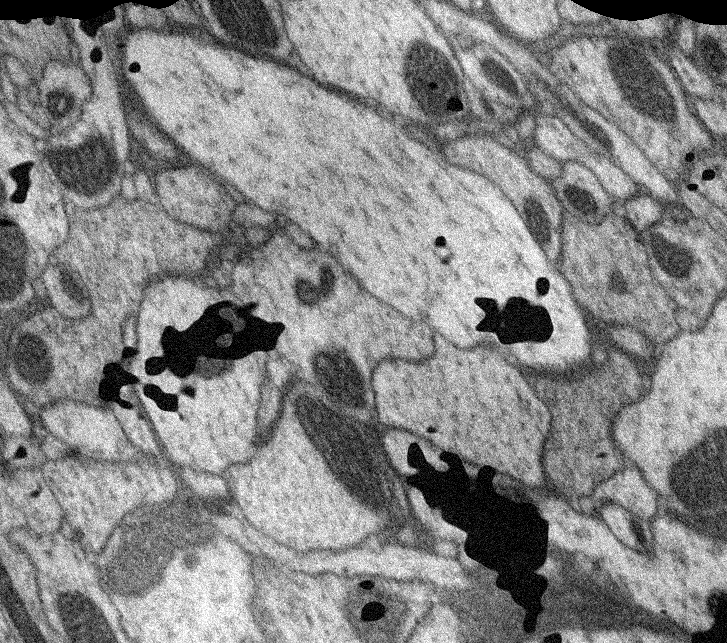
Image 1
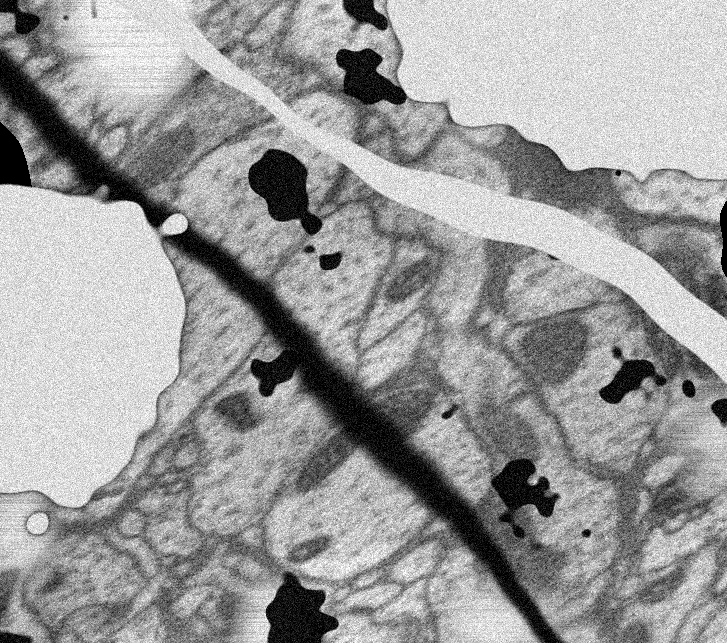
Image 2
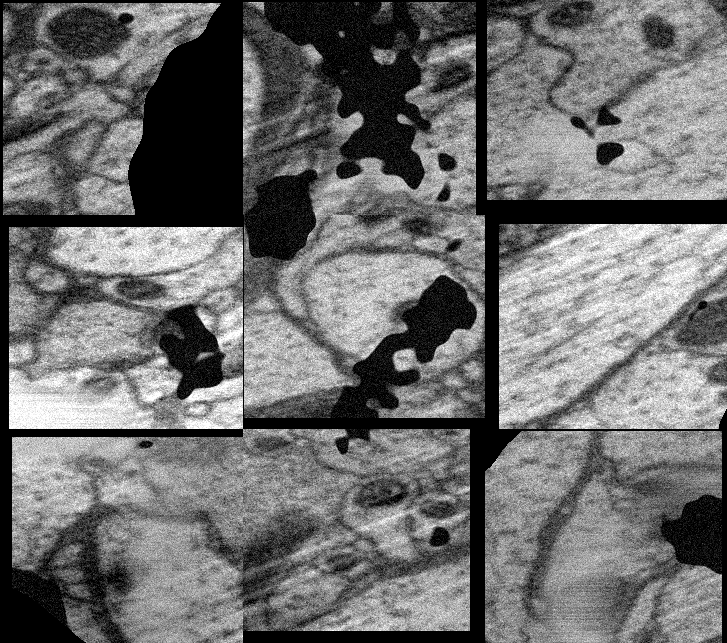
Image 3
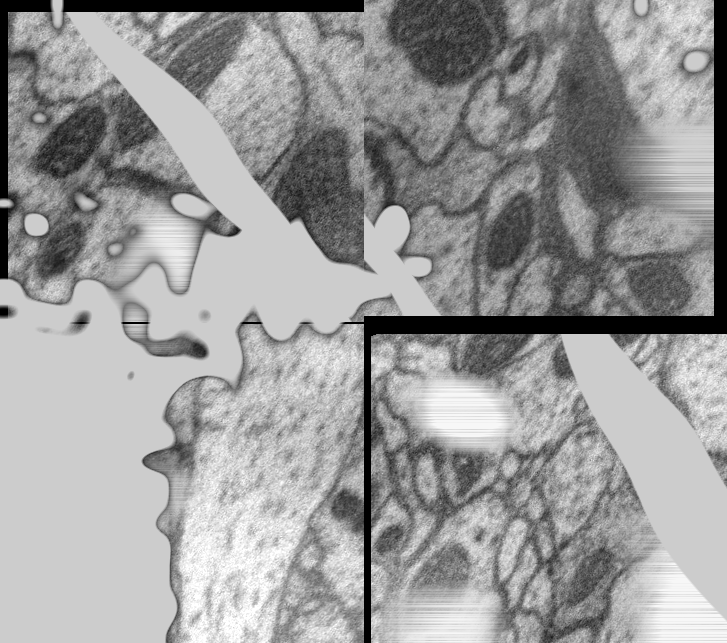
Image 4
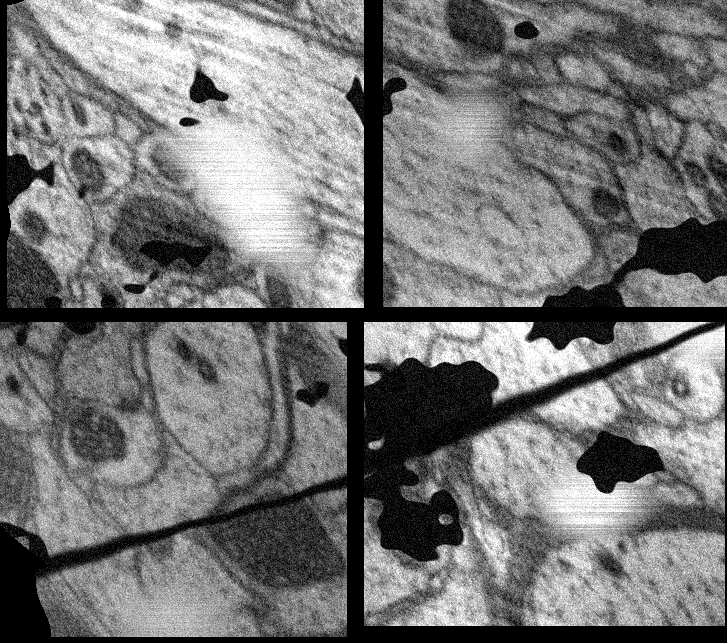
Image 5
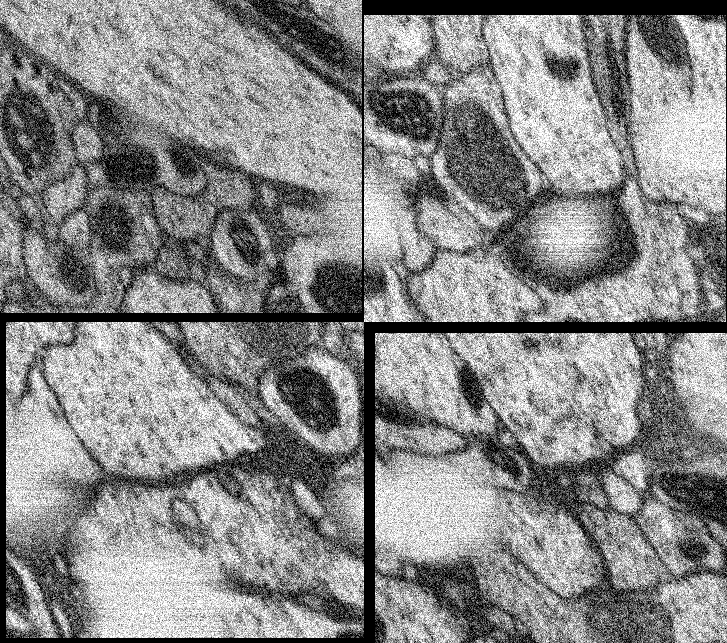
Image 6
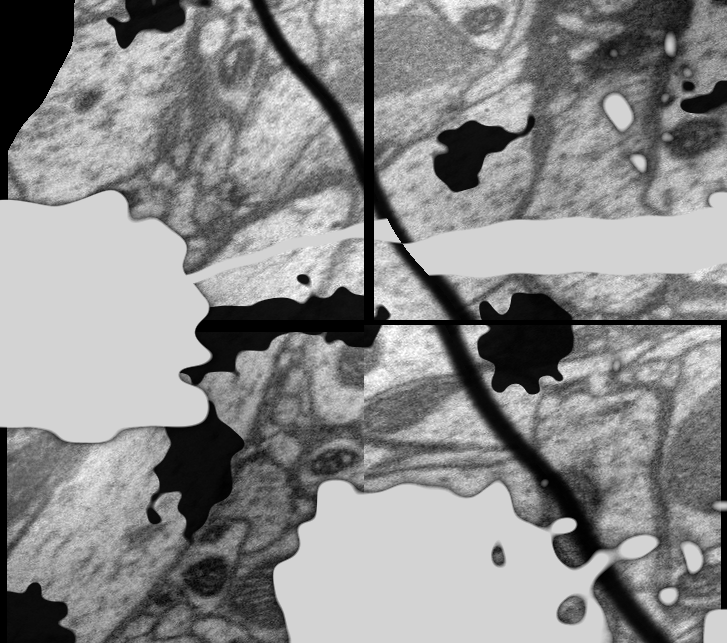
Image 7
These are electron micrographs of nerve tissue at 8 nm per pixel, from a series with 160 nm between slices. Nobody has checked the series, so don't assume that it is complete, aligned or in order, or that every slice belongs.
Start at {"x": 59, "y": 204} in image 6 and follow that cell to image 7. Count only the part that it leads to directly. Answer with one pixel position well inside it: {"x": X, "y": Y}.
{"x": 230, "y": 642}

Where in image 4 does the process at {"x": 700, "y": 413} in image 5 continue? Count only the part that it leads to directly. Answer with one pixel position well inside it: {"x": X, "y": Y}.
{"x": 485, "y": 116}

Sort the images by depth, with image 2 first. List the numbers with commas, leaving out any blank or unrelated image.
2, 4, 1, 3, 5, 7, 6

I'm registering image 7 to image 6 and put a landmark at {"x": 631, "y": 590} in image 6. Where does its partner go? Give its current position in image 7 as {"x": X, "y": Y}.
{"x": 326, "y": 37}

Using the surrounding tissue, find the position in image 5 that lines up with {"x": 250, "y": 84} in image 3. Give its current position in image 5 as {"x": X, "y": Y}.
{"x": 568, "y": 557}

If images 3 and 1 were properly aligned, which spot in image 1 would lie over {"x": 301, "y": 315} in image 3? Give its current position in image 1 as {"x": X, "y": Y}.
{"x": 238, "y": 472}

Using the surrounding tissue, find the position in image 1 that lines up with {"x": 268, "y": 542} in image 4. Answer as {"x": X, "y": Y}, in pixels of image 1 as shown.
{"x": 309, "y": 184}

